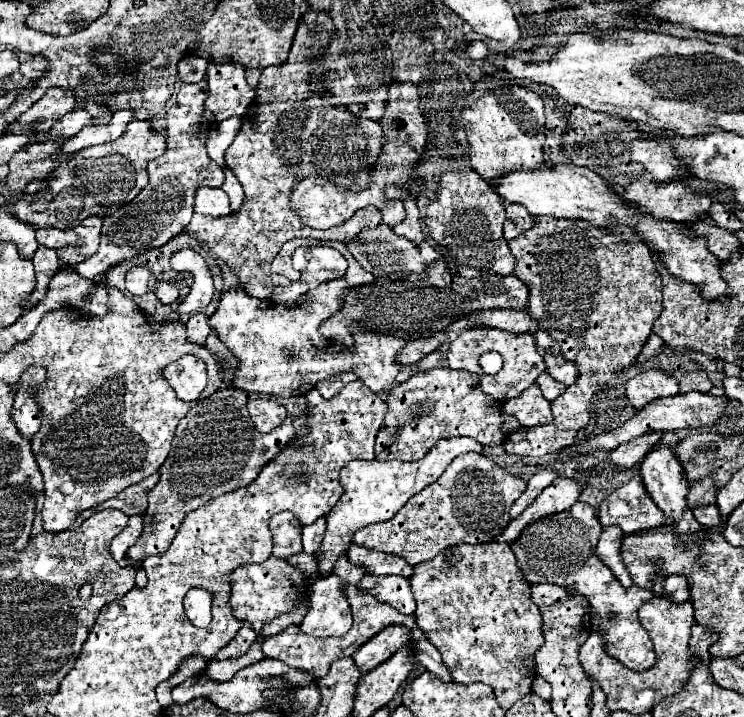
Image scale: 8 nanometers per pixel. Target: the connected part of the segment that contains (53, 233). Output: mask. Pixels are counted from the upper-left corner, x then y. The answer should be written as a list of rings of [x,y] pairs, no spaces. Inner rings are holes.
[[[90,217],[88,223],[80,225],[80,229],[72,229],[72,233],[64,233],[52,227],[42,227],[36,231],[36,241],[44,247],[58,251],[62,269],[76,269],[80,261],[96,253],[100,243],[100,233],[102,233],[102,219]]]

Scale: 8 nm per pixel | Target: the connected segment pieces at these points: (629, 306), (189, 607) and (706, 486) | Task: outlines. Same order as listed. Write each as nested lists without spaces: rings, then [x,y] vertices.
[[[534,217],[532,229],[524,231],[516,239],[510,241],[512,255],[516,257],[516,269],[514,275],[522,279],[530,289],[530,303],[528,313],[544,325],[544,331],[548,331],[562,347],[564,357],[572,361],[580,369],[580,377],[576,385],[570,385],[566,393],[562,393],[558,399],[552,401],[552,413],[554,421],[548,425],[538,425],[532,429],[520,427],[518,433],[510,433],[504,439],[504,449],[512,455],[520,457],[542,457],[548,453],[556,453],[568,445],[574,443],[578,433],[588,425],[590,421],[589,407],[592,397],[606,385],[614,373],[622,371],[630,363],[636,361],[640,355],[640,349],[644,347],[644,341],[652,333],[654,321],[660,317],[664,305],[662,305],[662,281],[656,273],[656,267],[652,263],[650,249],[644,245],[636,233],[628,227],[618,227],[612,231],[596,229],[594,225],[580,223],[584,231],[556,231],[560,219],[556,217]]]
[[[190,589],[184,597],[184,609],[192,625],[196,627],[208,627],[210,625],[210,593],[204,589]]]
[[[710,477],[690,483],[688,509],[696,509],[700,505],[710,505],[710,503],[714,503],[714,499],[716,499],[716,489],[714,489],[714,481]]]

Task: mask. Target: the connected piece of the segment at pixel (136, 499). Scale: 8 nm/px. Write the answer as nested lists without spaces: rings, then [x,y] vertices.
[[[159,474],[145,478],[140,483],[124,489],[120,495],[116,495],[114,499],[110,499],[108,503],[102,503],[96,507],[96,511],[102,509],[120,509],[126,515],[136,515],[136,513],[144,513],[144,509],[148,506],[148,491],[150,491],[159,481]]]

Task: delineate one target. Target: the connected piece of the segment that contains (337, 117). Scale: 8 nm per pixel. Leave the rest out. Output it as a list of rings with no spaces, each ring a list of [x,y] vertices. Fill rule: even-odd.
[[[308,9],[298,25],[288,61],[276,67],[266,67],[262,71],[256,99],[242,115],[242,127],[224,153],[226,165],[244,185],[244,203],[226,219],[194,215],[184,229],[184,233],[194,233],[198,241],[208,245],[216,257],[224,259],[244,289],[252,293],[252,297],[268,299],[272,303],[292,301],[310,289],[308,285],[300,289],[296,287],[298,283],[288,285],[288,281],[282,281],[283,276],[270,272],[274,255],[286,241],[304,235],[316,239],[338,239],[346,243],[356,239],[360,229],[376,227],[382,221],[380,209],[369,205],[358,209],[338,227],[328,231],[314,231],[300,225],[288,205],[288,193],[292,185],[300,181],[300,177],[308,175],[330,177],[334,183],[350,187],[352,191],[364,189],[364,185],[368,185],[370,167],[380,153],[380,125],[376,121],[352,117],[352,113],[346,109],[332,107],[328,103],[330,97],[310,93],[308,67],[316,65],[314,55],[328,47],[330,37],[332,19],[328,13],[316,13]],[[274,155],[278,155],[278,169],[274,165]]]

